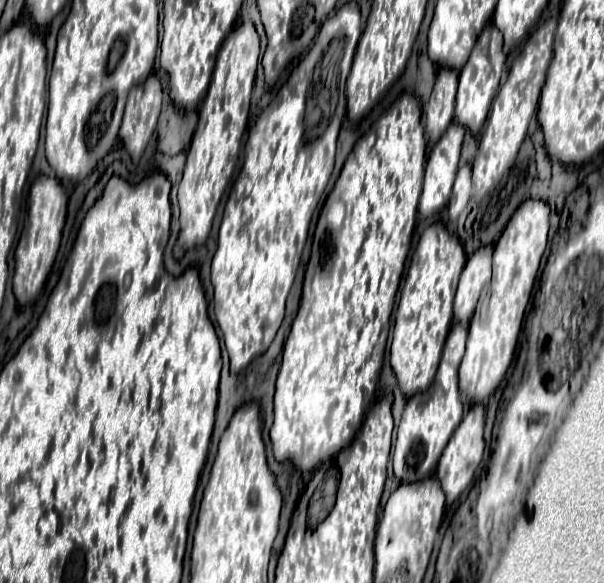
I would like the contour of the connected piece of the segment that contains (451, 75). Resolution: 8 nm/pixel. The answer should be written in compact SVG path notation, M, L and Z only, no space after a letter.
M442 67L438 71L434 91L430 95L430 101L424 109L426 115L426 131L430 143L436 143L440 135L446 131L446 127L454 119L454 97L456 97L456 85L458 85L458 71L450 67Z

